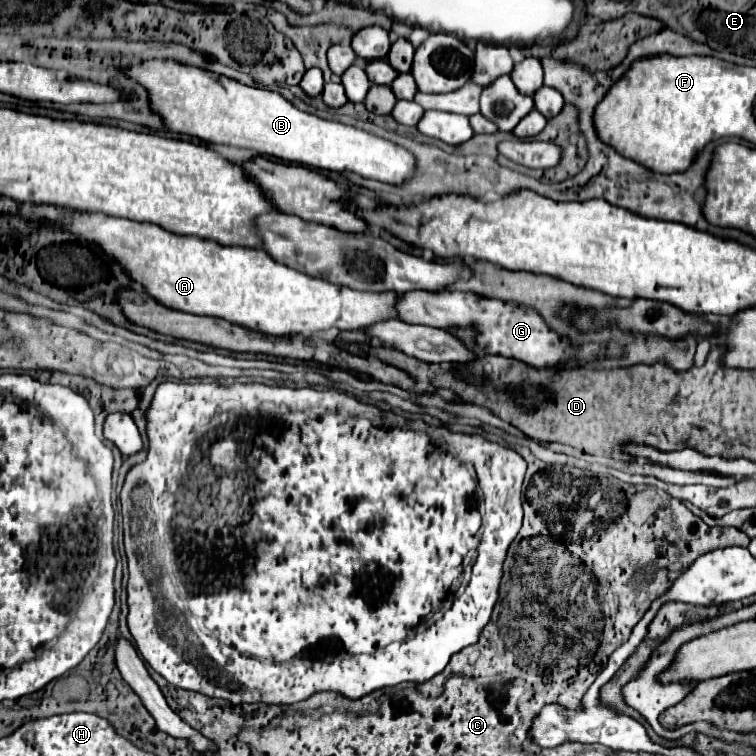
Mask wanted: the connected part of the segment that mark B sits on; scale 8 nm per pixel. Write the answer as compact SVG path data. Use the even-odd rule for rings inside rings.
M172 60L144 62L132 68L130 76L148 88L150 104L160 112L170 132L198 136L212 144L248 148L256 154L310 168L354 172L362 178L388 184L404 184L418 170L416 156L408 148L360 128L302 112L278 92L266 88L250 88L238 80Z

